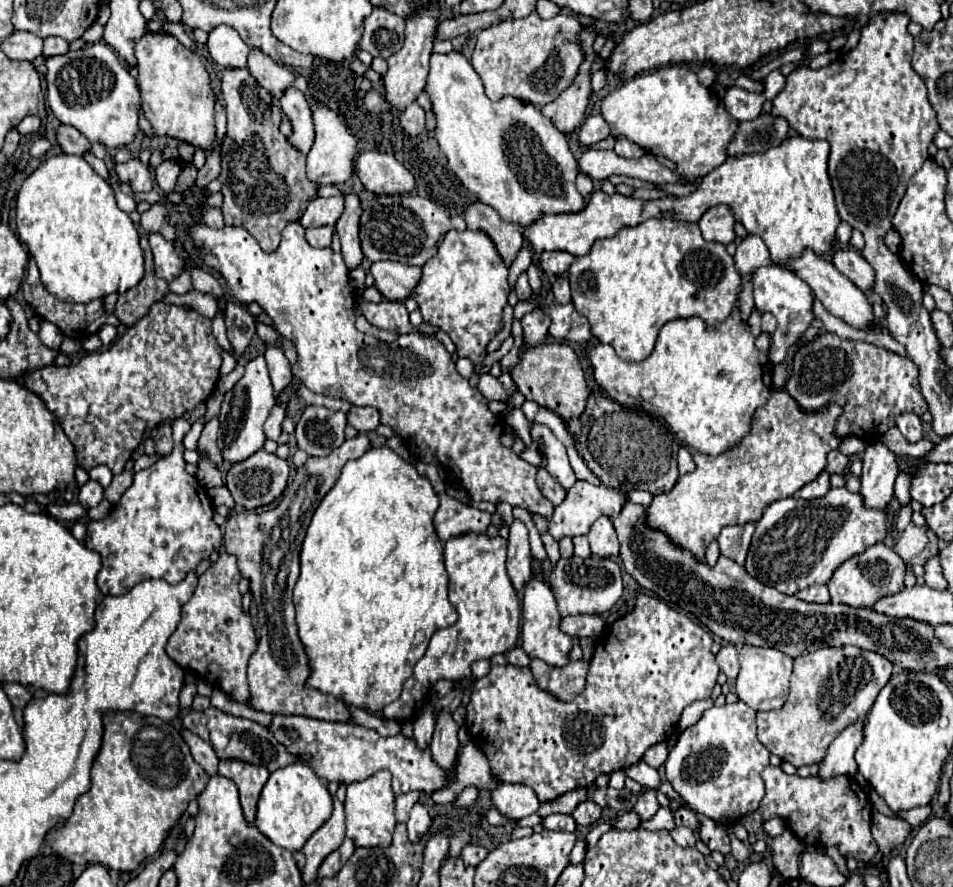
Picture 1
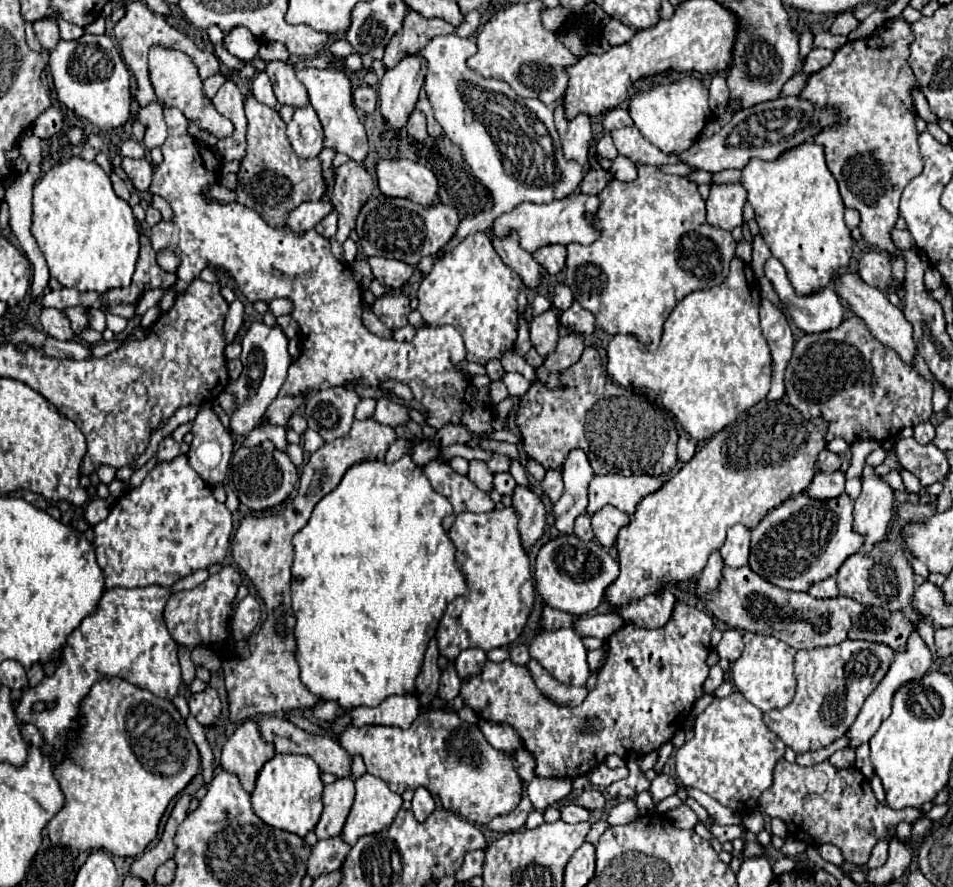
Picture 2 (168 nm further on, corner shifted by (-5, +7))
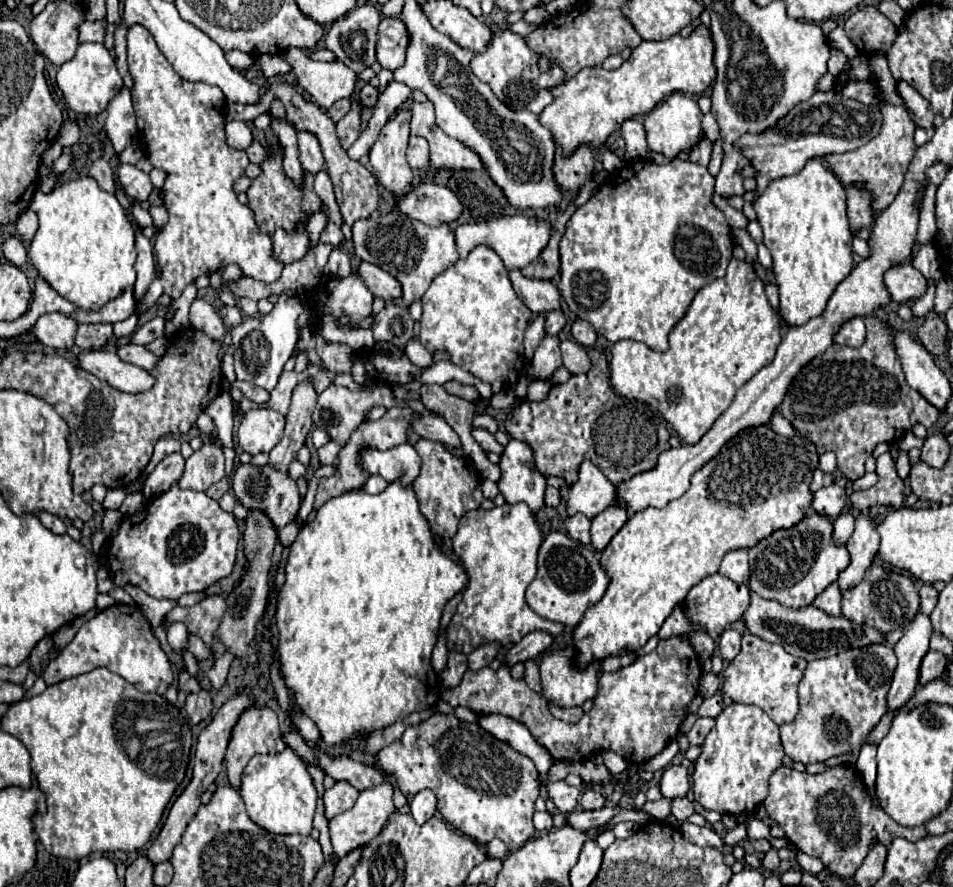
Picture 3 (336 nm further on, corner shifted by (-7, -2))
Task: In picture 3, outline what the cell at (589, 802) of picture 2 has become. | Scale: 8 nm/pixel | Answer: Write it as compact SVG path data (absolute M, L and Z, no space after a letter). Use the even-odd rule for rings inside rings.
M594 788L584 790L584 794L580 798L580 806L584 810L600 810L600 808L604 808L604 804L606 804L606 798L602 796L602 792L598 792Z

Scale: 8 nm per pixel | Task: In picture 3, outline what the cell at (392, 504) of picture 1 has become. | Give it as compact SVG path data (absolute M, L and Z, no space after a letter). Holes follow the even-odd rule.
M394 480L380 494L368 494L364 490L350 490L338 498L328 500L322 508L318 508L316 518L312 522L304 524L304 528L298 532L296 540L290 546L290 556L288 556L288 564L286 564L286 584L282 588L276 622L278 622L278 630L280 630L278 652L280 652L284 682L286 682L286 686L290 686L294 690L296 702L302 708L302 712L318 724L320 736L326 746L342 744L342 742L358 736L358 732L370 734L372 730L386 728L398 720L404 720L412 712L422 712L432 706L428 688L438 688L438 678L430 668L430 656L432 656L432 648L438 638L440 616L442 616L442 610L448 604L448 600L452 600L456 594L464 592L466 588L468 588L466 570L462 568L460 562L456 562L454 558L450 558L448 554L442 552L434 532L430 530L430 522L420 512L420 504L418 504L412 484L402 486L400 480Z

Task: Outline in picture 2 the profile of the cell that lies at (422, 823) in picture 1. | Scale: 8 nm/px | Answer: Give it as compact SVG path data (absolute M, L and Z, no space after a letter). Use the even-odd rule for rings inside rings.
M418 787L412 797L412 813L416 821L424 821L434 811L434 807L436 805L434 805L434 797L430 795L430 791L426 787Z

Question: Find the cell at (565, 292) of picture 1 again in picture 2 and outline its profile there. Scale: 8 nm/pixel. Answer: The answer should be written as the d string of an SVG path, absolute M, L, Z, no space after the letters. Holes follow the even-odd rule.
M558 285L558 287L554 289L552 307L554 307L554 309L558 309L558 311L566 311L566 309L568 309L572 303L574 303L574 299L572 299L570 289L568 289L566 285Z

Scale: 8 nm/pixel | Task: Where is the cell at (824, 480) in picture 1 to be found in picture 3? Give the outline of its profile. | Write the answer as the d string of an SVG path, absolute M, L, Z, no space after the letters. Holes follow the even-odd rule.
M832 484L832 486L820 488L814 492L812 508L822 516L836 518L836 516L840 516L842 508L846 506L846 500L848 500L846 492L838 484Z

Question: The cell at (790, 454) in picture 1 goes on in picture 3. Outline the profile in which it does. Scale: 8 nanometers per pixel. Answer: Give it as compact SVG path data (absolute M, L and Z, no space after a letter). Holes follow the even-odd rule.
M760 424L730 438L720 452L692 476L692 484L684 496L672 500L660 510L646 508L632 514L600 556L600 564L610 576L610 586L602 600L588 608L584 620L574 630L574 648L580 652L578 664L584 666L592 660L604 660L644 646L654 634L658 634L664 620L670 616L674 606L686 598L688 590L704 576L718 572L726 552L732 548L750 548L764 536L798 524L810 512L810 482L816 468L818 452L808 438L800 434L784 438L770 426Z

